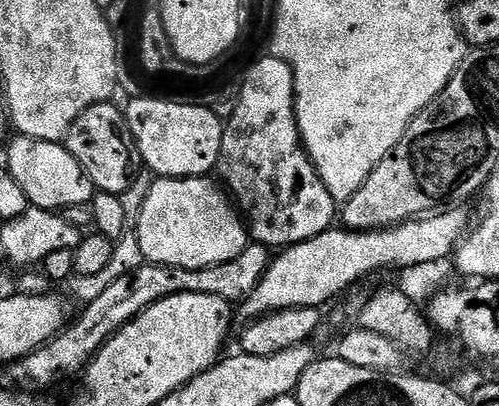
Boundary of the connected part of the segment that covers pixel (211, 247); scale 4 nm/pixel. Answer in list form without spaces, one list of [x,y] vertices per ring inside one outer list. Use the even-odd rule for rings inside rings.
[[[203,176],[151,181],[150,191],[141,199],[138,214],[136,210],[140,252],[144,252],[147,263],[195,270],[236,260],[236,256],[244,252],[248,244],[248,227],[243,215],[224,193],[223,187],[213,186],[210,180]]]

